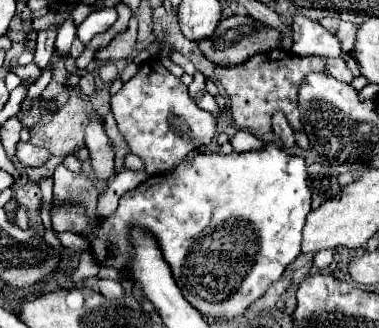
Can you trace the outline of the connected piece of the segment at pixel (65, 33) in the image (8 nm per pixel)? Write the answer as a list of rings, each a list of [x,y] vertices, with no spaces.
[[[68,20],[58,30],[58,36],[56,36],[56,50],[58,52],[52,56],[52,62],[58,62],[60,60],[60,54],[70,52],[70,46],[72,46],[74,38],[76,38],[76,24],[72,20]]]

